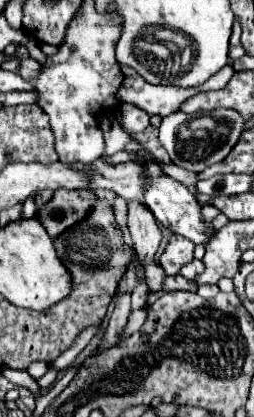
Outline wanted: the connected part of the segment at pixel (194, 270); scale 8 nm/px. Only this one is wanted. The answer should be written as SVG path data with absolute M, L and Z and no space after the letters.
M192 259L186 267L182 267L182 275L186 277L186 279L194 279L194 277L198 277L200 273L202 273L202 269L206 269L204 265L202 265L202 261L200 259Z

